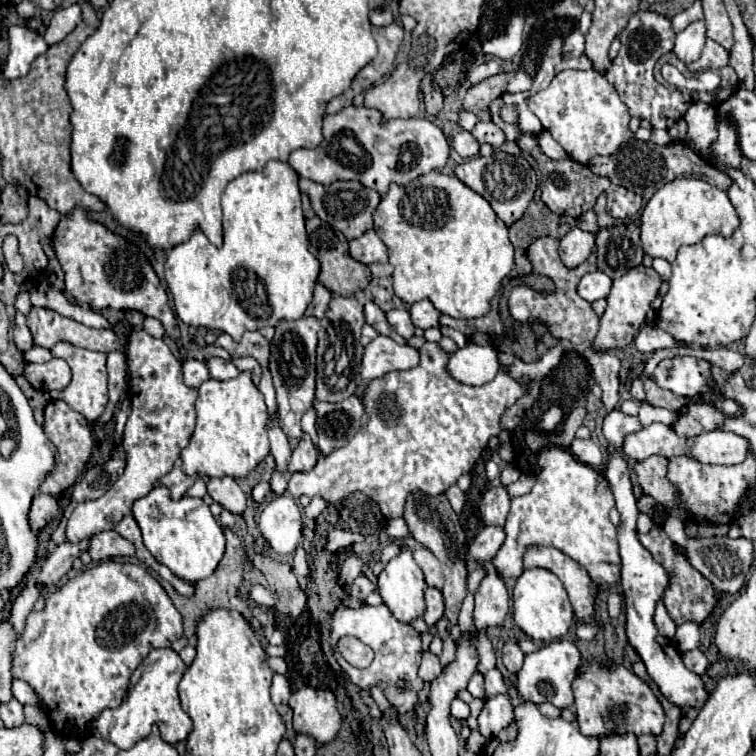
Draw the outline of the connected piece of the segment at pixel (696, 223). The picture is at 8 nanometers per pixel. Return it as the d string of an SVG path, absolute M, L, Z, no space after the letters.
M677 178L659 188L643 210L643 250L651 258L673 262L681 246L697 244L707 234L731 236L739 228L739 216L725 190L701 178Z

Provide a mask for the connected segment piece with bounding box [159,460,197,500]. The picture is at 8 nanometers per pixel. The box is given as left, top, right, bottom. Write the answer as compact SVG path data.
M177 460L177 462L175 462L175 468L159 480L159 486L169 488L169 492L171 492L171 500L179 500L179 498L183 498L183 494L187 492L187 488L197 480L197 478L189 478L179 466L181 466L181 462Z

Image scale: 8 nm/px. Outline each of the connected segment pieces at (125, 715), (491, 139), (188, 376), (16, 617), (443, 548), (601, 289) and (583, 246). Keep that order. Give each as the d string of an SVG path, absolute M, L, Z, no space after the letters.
M171 648L151 650L147 654L147 658L133 672L133 676L137 676L137 684L129 686L129 692L127 692L127 698L123 700L123 704L115 710L105 710L97 720L93 720L91 734L101 736L101 738L113 742L115 746L127 750L137 740L147 738L151 734L151 726L157 724L161 730L161 738L165 742L177 744L177 742L185 740L191 734L193 722L187 716L187 712L183 712L179 694L177 694L177 686L179 686L179 680L183 678L183 672L185 672L185 664L175 650L171 650Z
M479 122L473 132L471 132L481 144L489 142L493 148L499 148L505 142L505 134L499 126L495 126L493 122Z
M193 358L183 362L183 374L185 374L185 384L191 388L199 388L205 380L211 378L207 364L201 360L193 360Z
M21 592L15 602L13 602L13 610L11 610L11 626L15 630L15 638L19 638L23 634L23 628L25 628L25 618L27 614L31 612L33 604L37 602L37 598L41 596L43 592Z
M415 492L407 498L405 504L405 514L403 518L407 520L411 536L421 542L425 548L429 548L443 564L445 570L445 586L443 586L443 596L445 596L445 616L449 618L451 626L457 624L457 616L461 610L461 604L467 596L467 542L465 542L465 532L459 524L457 514L453 512L449 500L445 494L441 496L427 496L421 492Z
M599 270L591 272L591 274L585 274L581 278L581 282L579 282L579 288L577 288L579 296L585 298L587 302L607 298L609 290L611 290L611 278L607 274L603 274L603 272L599 272Z
M573 228L567 232L565 238L561 238L561 260L567 268L575 268L581 262L585 262L595 248L595 234L585 232L581 228Z

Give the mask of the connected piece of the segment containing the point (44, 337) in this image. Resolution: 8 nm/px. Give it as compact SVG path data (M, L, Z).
M31 308L27 314L27 326L31 330L33 344L41 348L53 348L57 342L69 342L73 346L105 354L121 348L113 330L95 330L47 308Z

